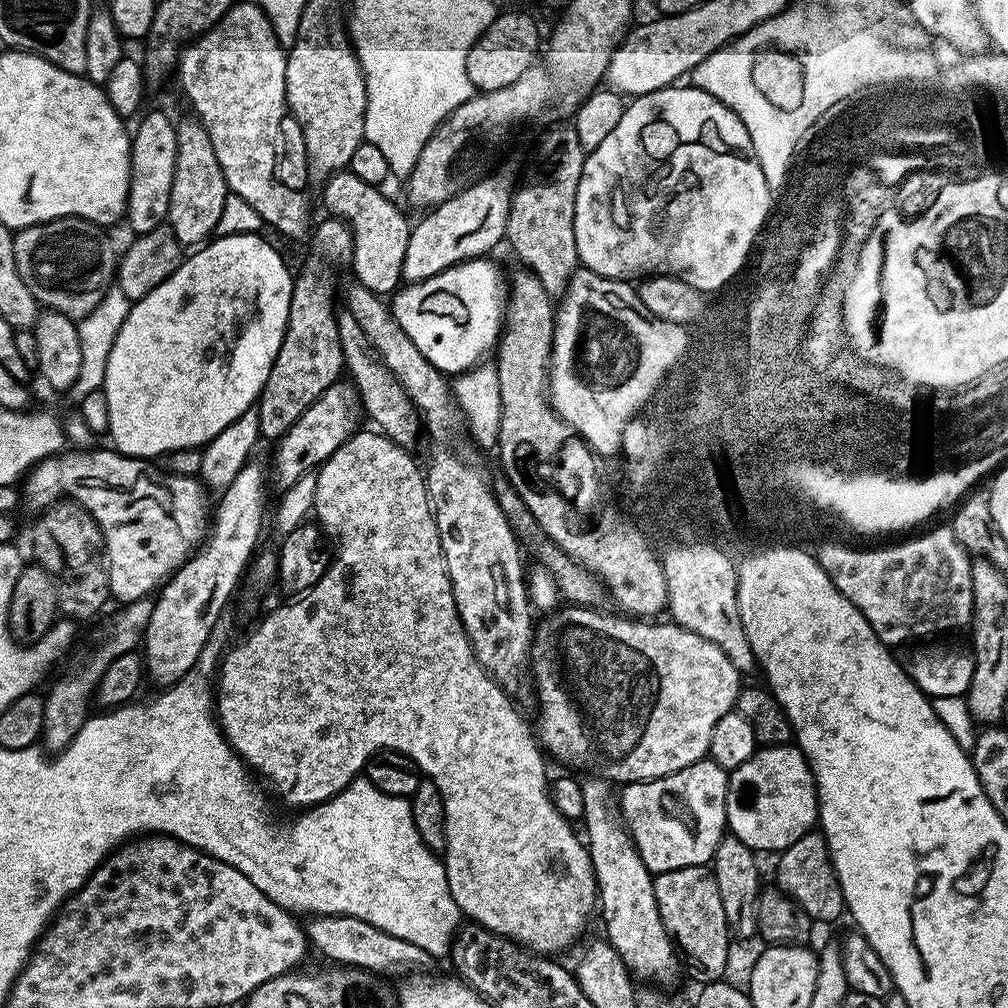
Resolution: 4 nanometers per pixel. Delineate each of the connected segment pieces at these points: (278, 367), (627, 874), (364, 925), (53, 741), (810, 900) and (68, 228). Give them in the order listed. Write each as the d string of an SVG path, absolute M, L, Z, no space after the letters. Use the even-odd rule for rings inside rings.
M327 218L310 232L312 253L286 296L286 319L282 346L272 363L260 398L254 405L258 414L260 435L275 442L302 418L302 410L310 406L345 371L342 342L338 342L337 305L332 305L331 268L351 265L354 238L352 230L339 218Z
M603 778L591 779L581 783L582 802L584 803L582 824L588 831L586 843L592 859L592 869L596 875L598 916L604 919L605 933L603 932L603 935L608 943L614 946L614 950L620 955L629 972L635 974L639 979L641 976L644 982L651 982L656 986L672 984L676 980L676 968L678 972L678 957L672 940L666 934L666 926L662 926L662 914L658 914L658 902L654 898L654 886L652 885L653 873L649 872L642 862L636 844L632 841L632 835L628 833L624 817L620 814L618 796L613 785Z
M313 915L306 924L306 935L309 945L336 966L345 968L365 968L367 972L375 972L377 976L407 978L413 974L423 973L434 957L426 954L422 946L414 946L414 942L405 942L403 938L394 938L394 934L386 934L386 930L378 930L378 926L370 926L370 922L362 922L362 918L353 916L318 916Z
M148 598L127 601L121 607L124 609L113 618L112 625L108 628L108 640L102 641L93 650L92 657L81 668L76 668L69 676L62 677L49 692L46 692L42 744L49 753L62 751L76 737L78 730L90 715L88 703L90 705L93 703L96 686L100 683L100 675L106 670L106 666L110 666L110 662L114 662L114 658L118 658L124 652L133 651L141 643L144 628L148 625L152 613L152 606L153 601Z
M813 830L798 838L794 846L779 853L777 860L780 861L776 864L775 887L789 896L802 910L806 910L806 914L813 922L836 920L840 915L845 915L844 895L828 853L828 842L819 831Z
M63 216L32 228L21 228L13 235L14 266L36 295L37 304L66 314L77 322L98 306L101 293L113 283L118 256L97 225L77 216Z

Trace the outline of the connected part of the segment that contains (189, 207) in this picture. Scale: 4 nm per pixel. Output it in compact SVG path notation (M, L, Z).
M191 119L176 124L174 182L170 186L170 206L166 221L182 246L203 245L215 233L218 220L222 217L223 206L229 196L222 166L218 166L214 146L210 146L210 134L206 134L199 119Z

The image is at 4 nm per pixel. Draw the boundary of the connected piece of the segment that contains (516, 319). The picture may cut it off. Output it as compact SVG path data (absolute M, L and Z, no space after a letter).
M519 270L512 276L512 281L507 281L506 284L506 303L504 306L504 319L500 330L500 339L494 349L494 367L498 374L498 390L502 394L502 418L500 419L500 439L498 441L498 453L500 452L500 464L504 467L502 472L503 479L509 480L512 484L512 489L522 498L527 515L531 517L534 524L544 531L543 535L551 540L553 544L559 546L565 554L574 562L578 562L584 567L589 574L595 576L601 584L604 585L607 595L612 596L612 600L621 608L621 613L627 614L632 618L656 618L661 611L662 613L668 607L668 591L666 590L666 574L664 573L664 565L661 557L656 556L656 552L652 549L650 541L644 537L644 532L632 520L627 520L620 512L615 512L614 509L608 508L604 512L604 488L600 485L600 472L596 469L598 457L588 443L576 435L572 431L572 427L562 420L554 409L548 398L548 363L550 362L550 354L552 353L552 339L554 338L554 322L556 321L556 309L554 307L554 298L542 286L542 282L538 282L535 274L527 270Z

